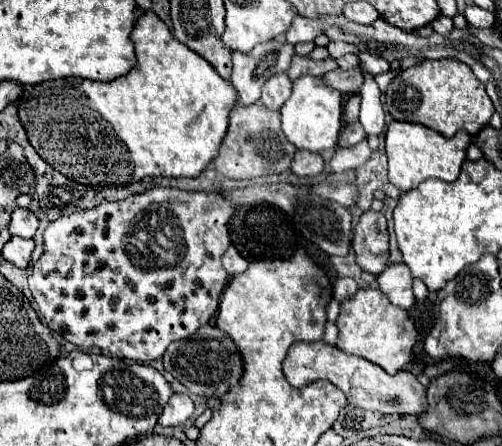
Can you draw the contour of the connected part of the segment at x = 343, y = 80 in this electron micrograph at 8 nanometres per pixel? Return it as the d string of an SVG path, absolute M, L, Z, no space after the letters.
M357 64L355 68L351 70L333 70L333 72L327 72L323 76L331 86L335 86L335 90L339 90L343 96L351 96L355 92L359 92L361 84L365 82L363 78L363 68L361 64Z

